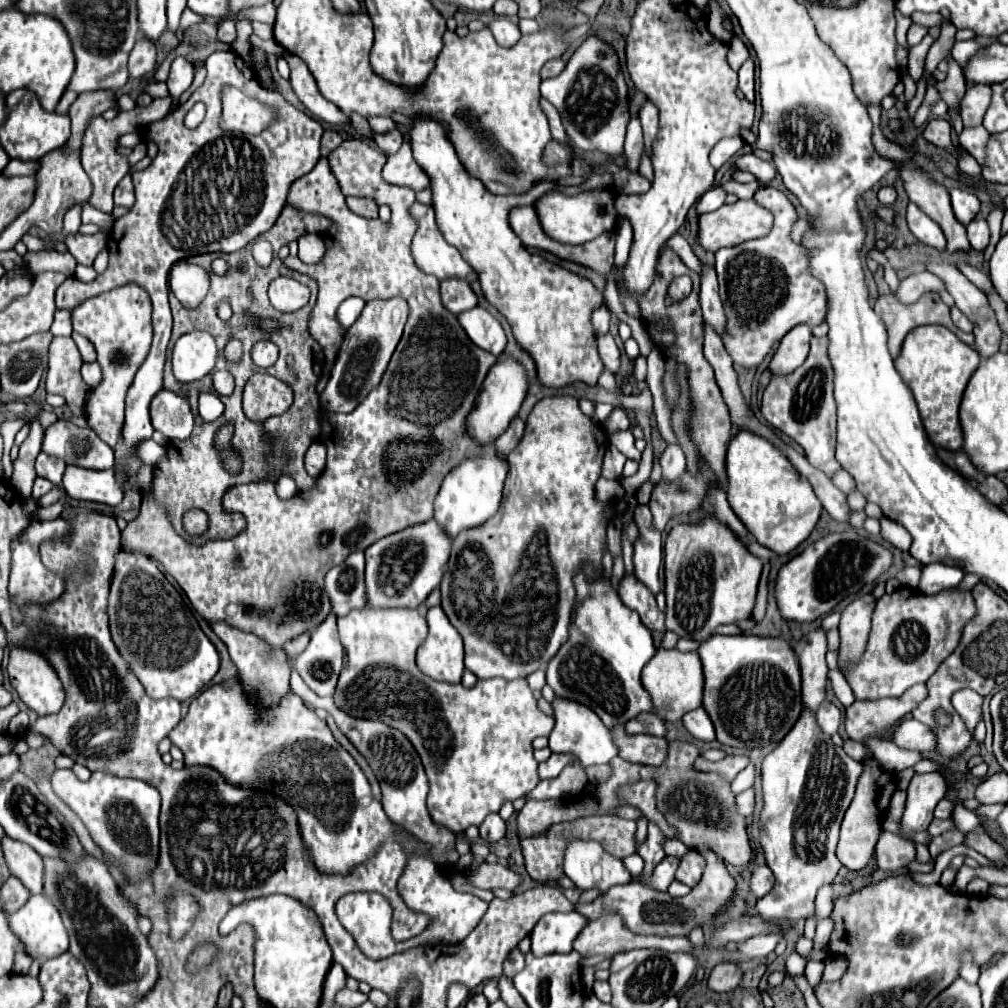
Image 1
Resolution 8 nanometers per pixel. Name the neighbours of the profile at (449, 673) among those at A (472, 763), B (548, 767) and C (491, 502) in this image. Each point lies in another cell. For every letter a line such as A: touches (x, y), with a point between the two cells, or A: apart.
A: touches (416, 657)
B: apart
C: apart

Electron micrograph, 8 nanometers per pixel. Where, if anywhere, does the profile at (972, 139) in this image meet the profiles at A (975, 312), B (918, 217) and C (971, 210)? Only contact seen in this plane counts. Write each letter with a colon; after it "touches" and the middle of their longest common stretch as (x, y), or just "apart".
A: apart
B: apart
C: apart

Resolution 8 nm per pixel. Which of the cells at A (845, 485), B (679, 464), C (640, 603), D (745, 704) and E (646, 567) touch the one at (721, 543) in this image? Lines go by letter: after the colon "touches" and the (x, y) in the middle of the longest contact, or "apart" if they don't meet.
A: apart
B: apart
C: touches (663, 621)
D: touches (707, 638)
E: touches (662, 566)

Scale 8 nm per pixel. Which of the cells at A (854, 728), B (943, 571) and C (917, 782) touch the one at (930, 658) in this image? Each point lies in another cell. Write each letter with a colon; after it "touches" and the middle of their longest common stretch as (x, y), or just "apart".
A: touches (891, 696)
B: touches (935, 593)
C: apart

